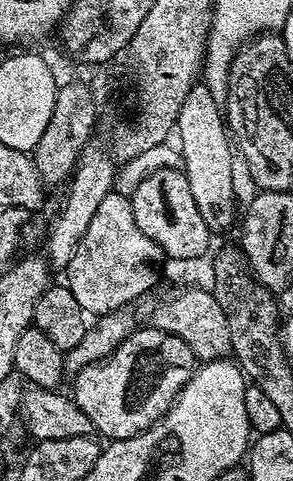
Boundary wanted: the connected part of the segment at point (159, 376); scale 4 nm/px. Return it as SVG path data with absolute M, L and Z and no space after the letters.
M137 328L103 361L75 374L70 396L101 438L121 441L163 417L197 368L195 355L182 339L161 329Z

